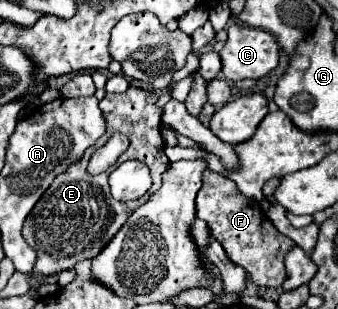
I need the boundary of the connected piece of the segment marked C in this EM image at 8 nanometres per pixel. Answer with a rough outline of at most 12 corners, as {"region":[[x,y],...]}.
{"region":[[232,24],[220,58],[226,80],[258,80],[278,66],[266,30]]}

